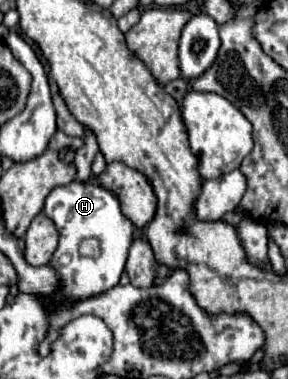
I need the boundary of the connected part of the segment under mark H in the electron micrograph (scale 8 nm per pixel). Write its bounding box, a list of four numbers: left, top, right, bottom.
[43,180,133,300]

